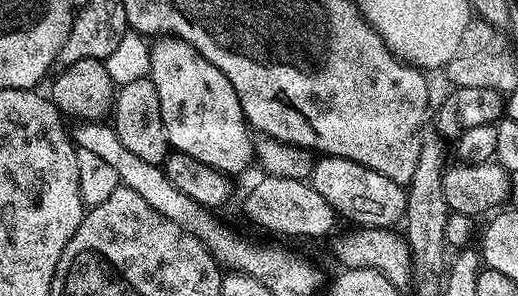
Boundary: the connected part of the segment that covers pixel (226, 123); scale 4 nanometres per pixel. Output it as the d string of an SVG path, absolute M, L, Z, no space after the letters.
M162 37L159 38L151 48L150 77L154 81L154 89L158 89L158 105L162 105L162 125L166 129L169 148L173 151L186 153L186 157L194 157L194 161L198 161L202 165L208 165L210 169L220 171L221 174L227 177L237 177L236 175L242 174L251 163L254 163L254 135L249 128L247 119L244 117L244 110L238 101L238 93L234 93L234 85L230 85L230 81L226 81L226 75L222 73L220 69L214 65L210 65L210 61L206 61L206 57L202 57L191 44L183 43L181 39Z

